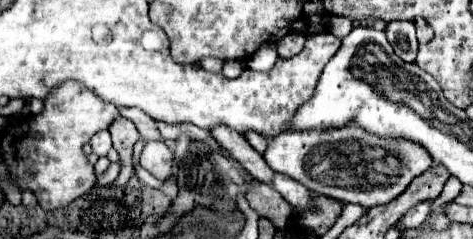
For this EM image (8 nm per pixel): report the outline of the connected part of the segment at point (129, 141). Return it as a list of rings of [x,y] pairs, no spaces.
[[[117,116],[111,122],[109,132],[113,136],[113,148],[119,152],[119,162],[121,162],[118,177],[109,185],[110,188],[116,188],[125,186],[133,174],[133,146],[139,140],[139,132],[137,132],[135,124],[123,116]]]

